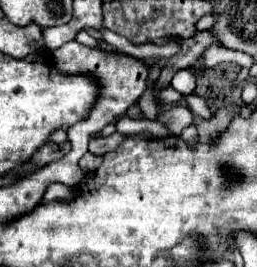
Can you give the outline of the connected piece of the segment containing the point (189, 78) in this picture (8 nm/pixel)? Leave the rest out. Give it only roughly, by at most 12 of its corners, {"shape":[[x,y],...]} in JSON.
{"shape":[[189,70],[173,76],[171,86],[183,96],[193,94],[197,84]]}

